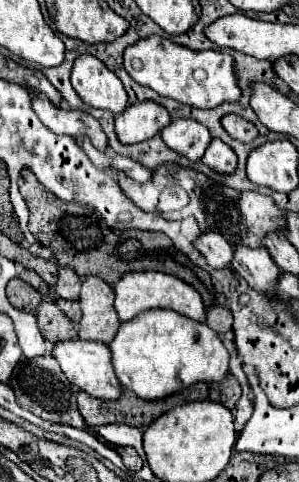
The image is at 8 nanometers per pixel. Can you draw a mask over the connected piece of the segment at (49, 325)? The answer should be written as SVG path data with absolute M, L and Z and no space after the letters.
M41 301L37 307L37 323L43 333L43 337L49 343L73 339L77 335L75 325L69 321L69 317L57 307L53 301Z

